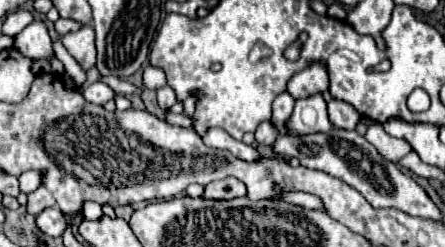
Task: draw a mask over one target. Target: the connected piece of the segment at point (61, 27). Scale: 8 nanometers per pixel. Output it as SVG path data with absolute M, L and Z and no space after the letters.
M58 19L56 23L54 23L54 27L56 27L56 33L60 35L60 37L64 37L66 33L70 33L70 31L78 31L80 27L82 27L82 23L78 23L78 21L74 21L74 19Z

